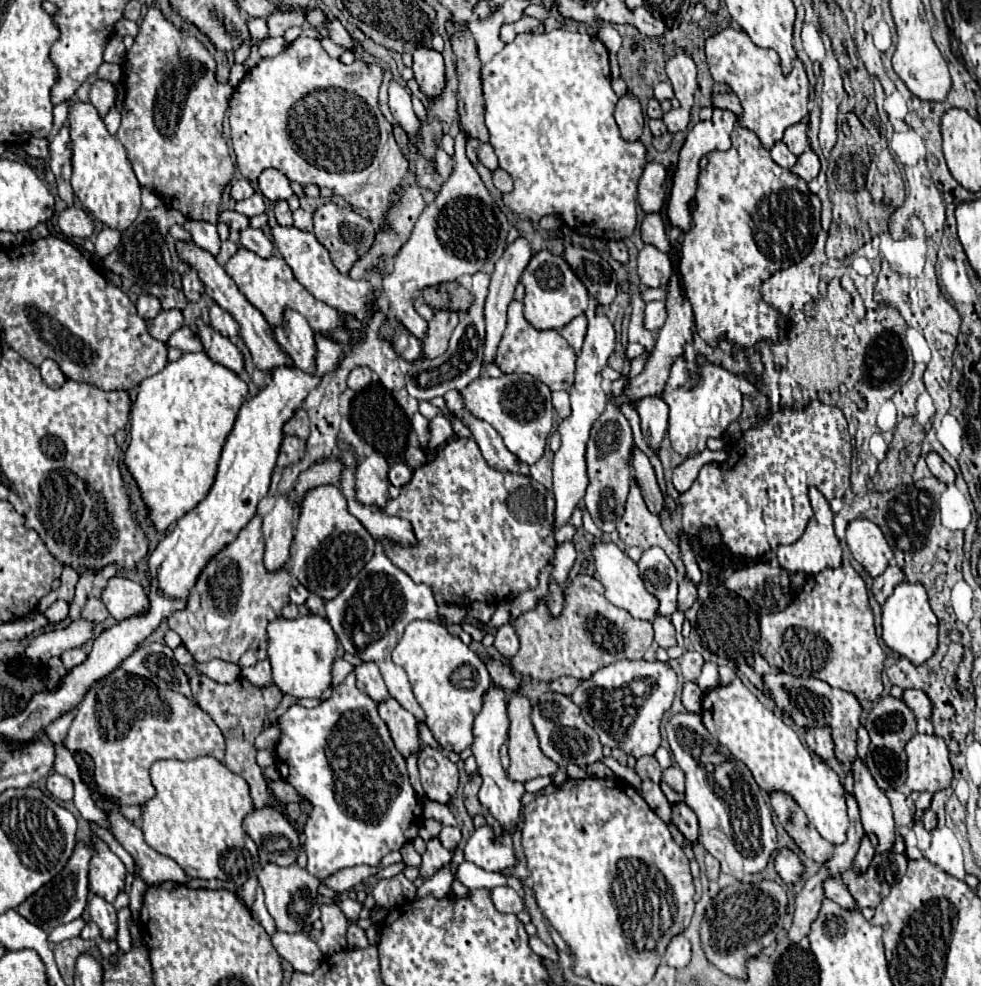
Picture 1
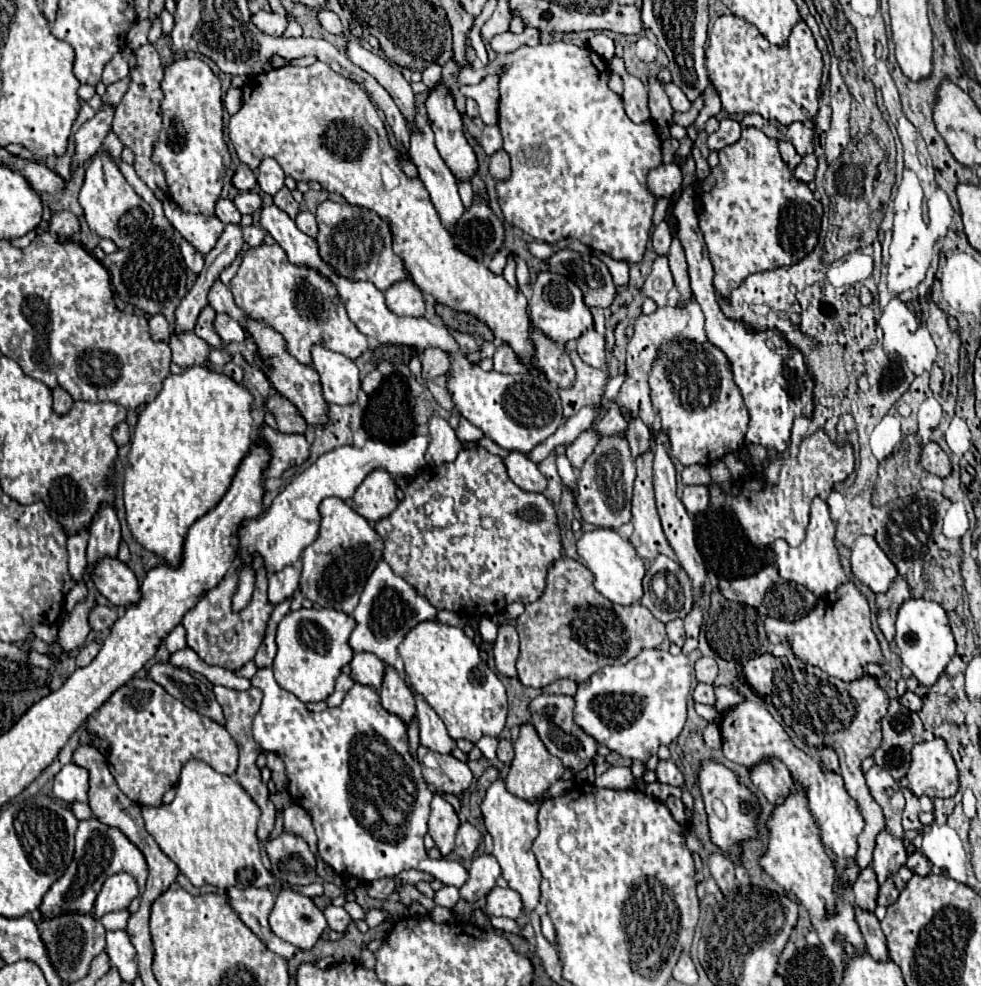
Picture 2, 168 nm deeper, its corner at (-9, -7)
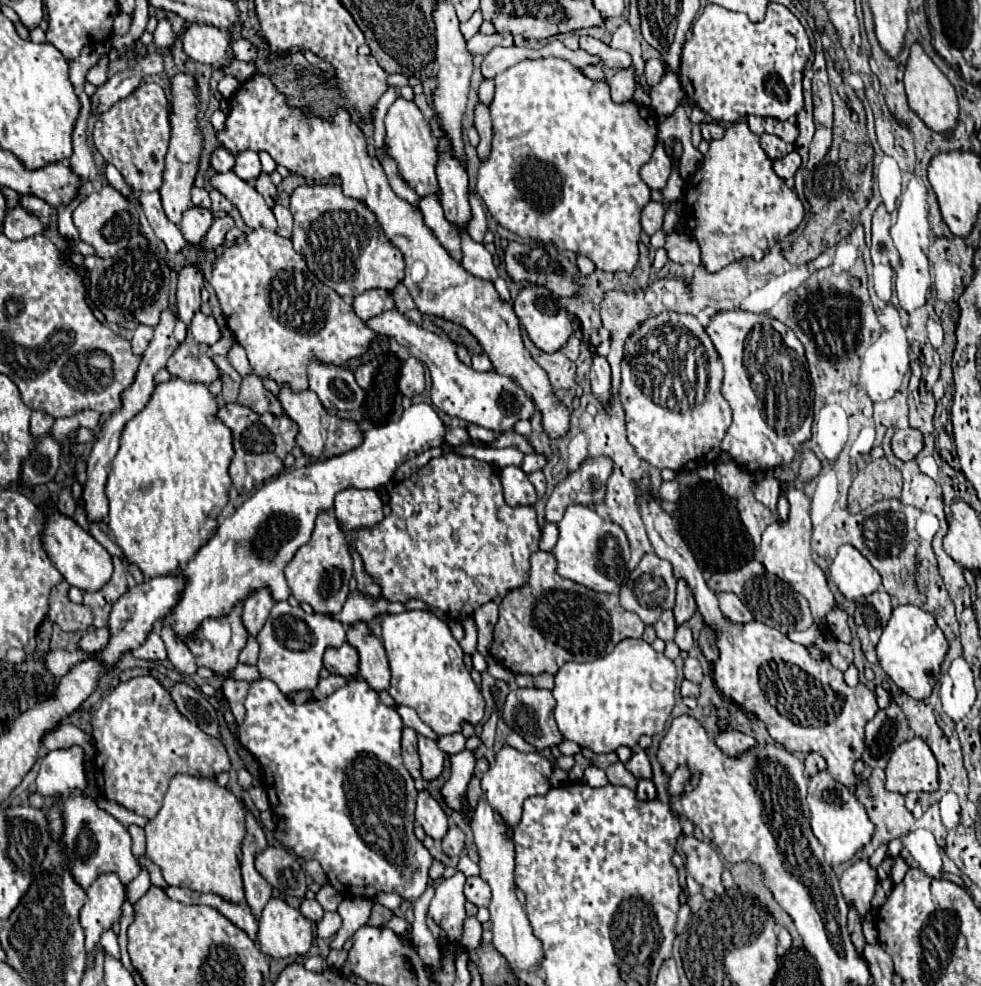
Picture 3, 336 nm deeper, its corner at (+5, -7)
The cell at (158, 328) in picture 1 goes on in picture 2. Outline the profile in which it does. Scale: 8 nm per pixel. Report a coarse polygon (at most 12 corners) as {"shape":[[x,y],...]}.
{"shape":[[192,332],[168,340],[172,362],[210,368],[210,344]]}

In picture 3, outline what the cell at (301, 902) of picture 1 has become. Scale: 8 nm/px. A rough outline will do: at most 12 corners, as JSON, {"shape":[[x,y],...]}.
{"shape":[[280,898],[260,916],[258,942],[272,958],[302,956],[312,922]]}

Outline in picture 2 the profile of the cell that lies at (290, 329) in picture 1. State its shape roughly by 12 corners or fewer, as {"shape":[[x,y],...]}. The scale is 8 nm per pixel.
{"shape":[[312,348],[328,404],[354,404],[362,386],[354,360]]}

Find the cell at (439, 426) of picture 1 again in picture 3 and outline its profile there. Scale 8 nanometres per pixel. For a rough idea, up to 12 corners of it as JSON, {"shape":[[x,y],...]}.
{"shape":[[468,426],[470,440],[478,440],[482,444],[492,442],[498,438],[496,432]]}

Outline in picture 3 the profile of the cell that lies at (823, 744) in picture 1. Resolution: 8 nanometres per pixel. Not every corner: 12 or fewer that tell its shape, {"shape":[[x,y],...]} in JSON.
{"shape":[[810,752],[804,761],[808,777],[826,770],[826,761],[816,752]]}

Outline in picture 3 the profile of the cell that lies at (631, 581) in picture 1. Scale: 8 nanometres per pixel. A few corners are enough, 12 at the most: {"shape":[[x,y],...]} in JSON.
{"shape":[[568,506],[552,550],[558,574],[618,592],[630,560],[622,528]]}

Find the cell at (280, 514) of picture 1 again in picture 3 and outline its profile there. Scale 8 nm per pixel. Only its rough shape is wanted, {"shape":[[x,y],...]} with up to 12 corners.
{"shape":[[268,588],[244,600],[242,622],[256,636],[274,606]]}

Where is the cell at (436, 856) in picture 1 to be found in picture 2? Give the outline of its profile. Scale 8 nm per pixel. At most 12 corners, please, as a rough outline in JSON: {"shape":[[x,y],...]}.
{"shape":[[434,796],[428,834],[444,856],[454,848],[456,810]]}

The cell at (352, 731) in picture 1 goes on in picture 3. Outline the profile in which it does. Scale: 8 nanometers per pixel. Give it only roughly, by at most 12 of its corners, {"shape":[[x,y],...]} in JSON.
{"shape":[[250,682],[276,838],[342,896],[426,890],[402,720]]}

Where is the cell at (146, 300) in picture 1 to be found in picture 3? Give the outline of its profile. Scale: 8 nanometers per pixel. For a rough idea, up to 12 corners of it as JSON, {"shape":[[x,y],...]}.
{"shape":[[140,324],[132,336],[132,352],[142,354],[148,348],[154,328]]}

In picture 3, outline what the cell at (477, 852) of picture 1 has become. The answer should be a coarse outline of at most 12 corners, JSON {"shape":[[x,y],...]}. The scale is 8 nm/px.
{"shape":[[464,872],[442,880],[428,914],[460,942]]}

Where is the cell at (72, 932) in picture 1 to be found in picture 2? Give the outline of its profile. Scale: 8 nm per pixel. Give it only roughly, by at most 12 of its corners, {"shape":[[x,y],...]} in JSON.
{"shape":[[128,910],[110,912],[100,918],[106,930],[124,930]]}

